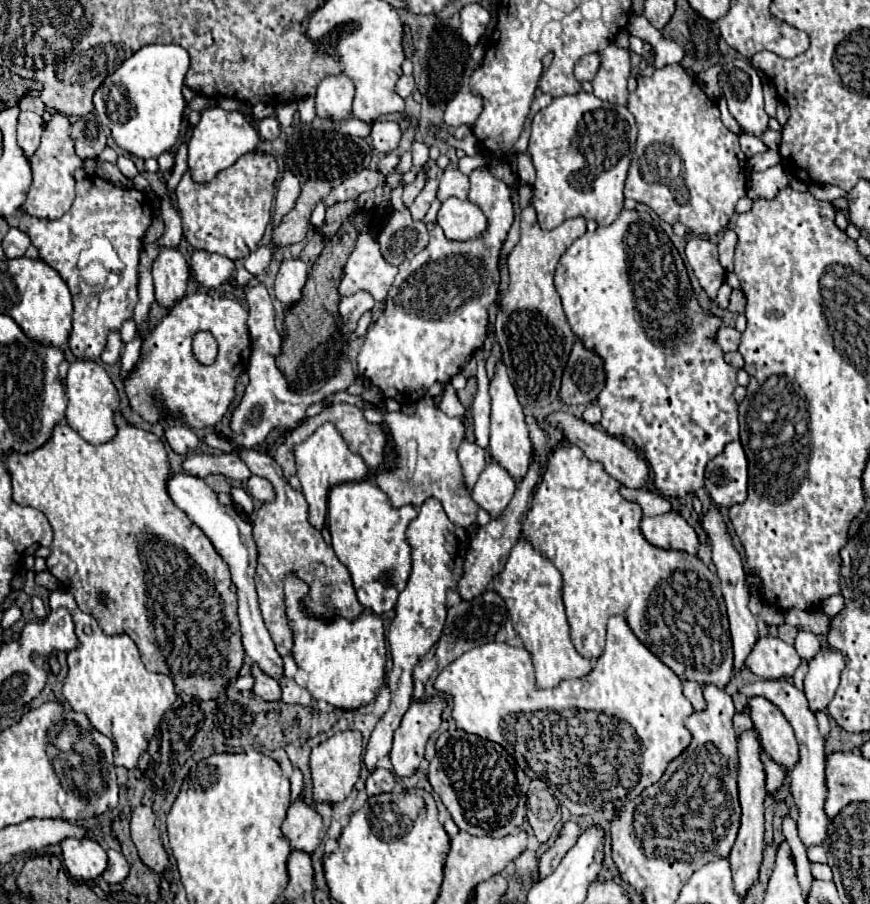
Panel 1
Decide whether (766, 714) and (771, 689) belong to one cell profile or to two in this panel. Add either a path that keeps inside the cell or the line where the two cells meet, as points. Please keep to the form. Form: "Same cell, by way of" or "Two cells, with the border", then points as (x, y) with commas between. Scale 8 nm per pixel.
Two cells, with the border (748, 701), (751, 698), (763, 697), (781, 710), (783, 716), (787, 718), (794, 730), (795, 738), (799, 743), (800, 758)

